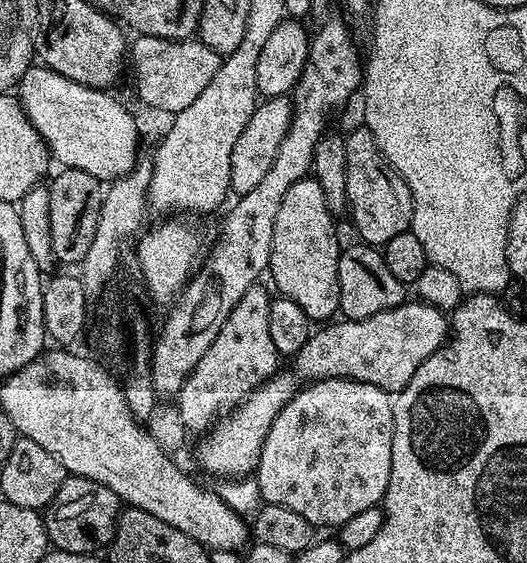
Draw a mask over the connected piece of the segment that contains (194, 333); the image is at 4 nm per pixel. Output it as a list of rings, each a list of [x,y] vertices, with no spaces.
[[[329,16],[324,19],[321,31],[312,35],[309,43],[309,63],[303,76],[297,81],[297,89],[291,95],[293,120],[289,132],[279,146],[275,164],[271,164],[267,176],[260,184],[255,184],[251,192],[240,195],[237,203],[229,210],[225,223],[221,226],[221,239],[217,247],[208,251],[203,265],[185,283],[185,289],[177,295],[168,307],[165,327],[161,335],[156,335],[152,343],[153,359],[149,361],[149,371],[153,381],[153,391],[158,399],[176,399],[183,388],[187,376],[207,356],[207,348],[215,340],[219,328],[231,316],[235,304],[243,300],[247,288],[258,285],[260,274],[269,269],[271,256],[271,236],[275,236],[275,216],[279,216],[279,204],[287,196],[287,188],[300,178],[306,177],[313,169],[313,157],[319,140],[327,132],[325,126],[336,110],[341,110],[353,98],[353,93],[363,86],[363,54],[353,43],[353,34],[341,18]]]

